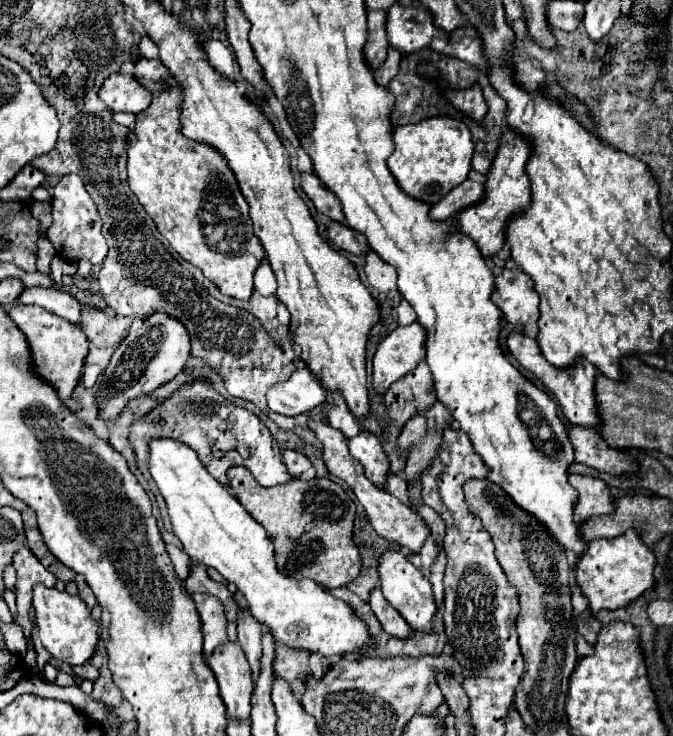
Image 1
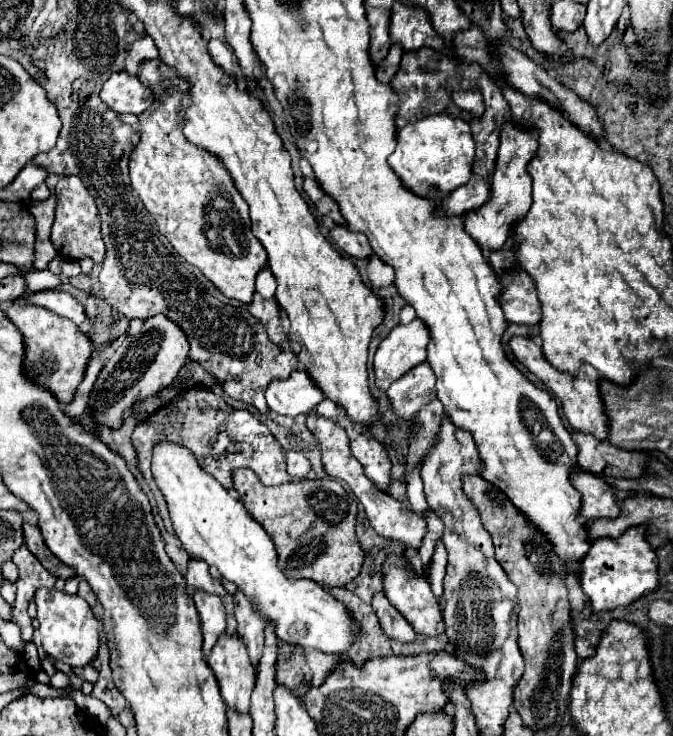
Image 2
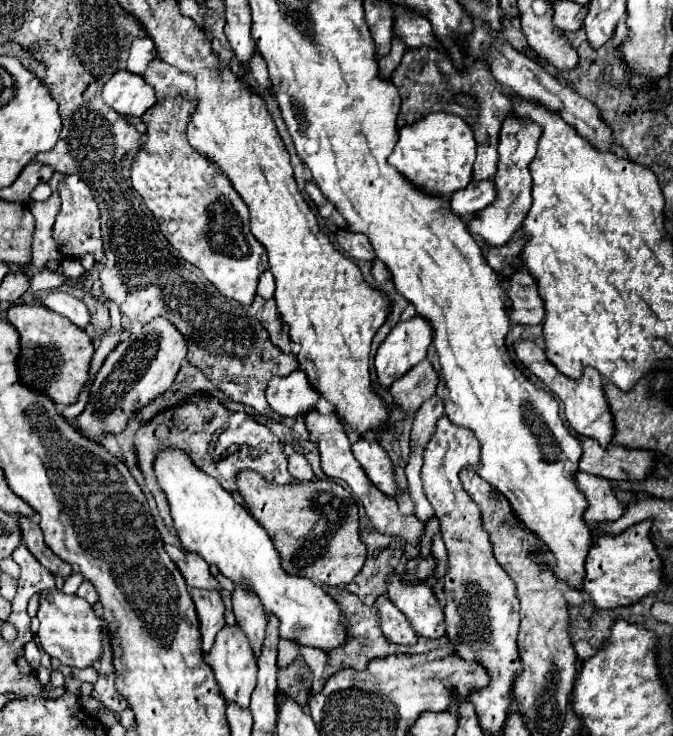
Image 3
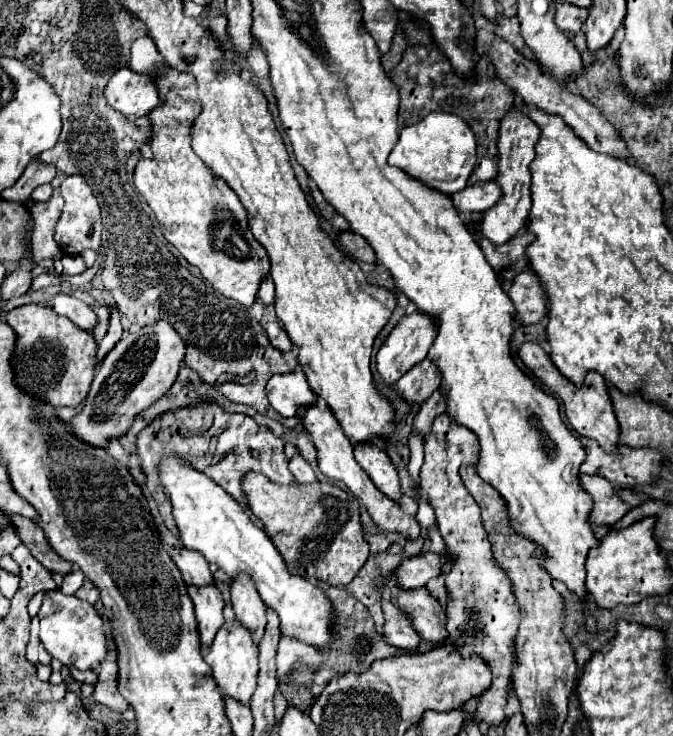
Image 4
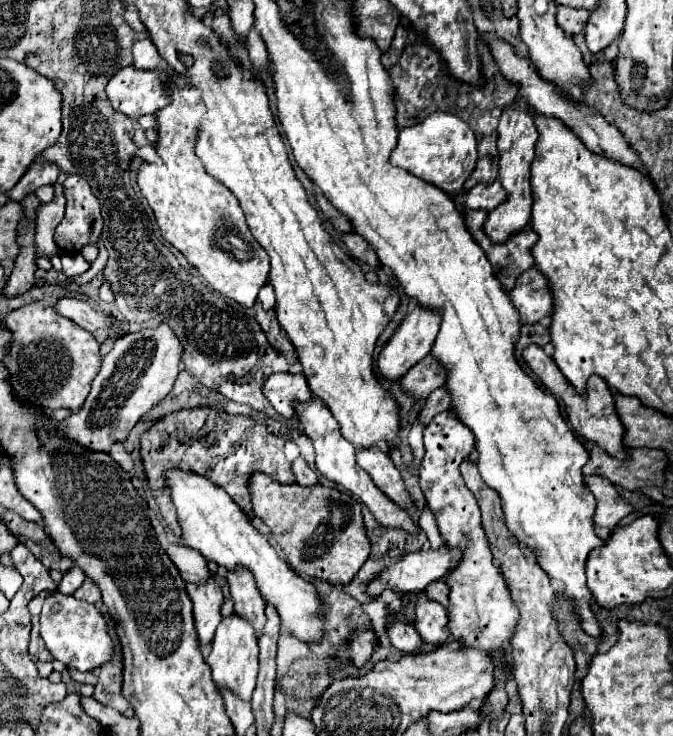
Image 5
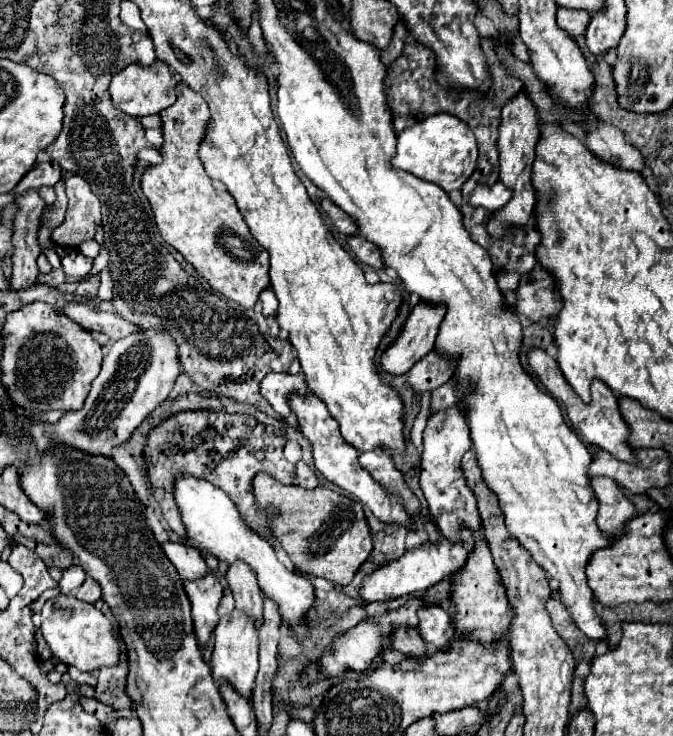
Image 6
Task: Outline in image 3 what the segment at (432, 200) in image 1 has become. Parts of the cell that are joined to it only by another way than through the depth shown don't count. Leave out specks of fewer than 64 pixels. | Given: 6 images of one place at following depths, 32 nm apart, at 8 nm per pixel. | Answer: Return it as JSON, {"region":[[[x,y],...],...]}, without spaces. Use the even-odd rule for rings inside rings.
{"region":[[[428,114],[416,124],[400,128],[400,138],[390,154],[390,166],[394,166],[408,182],[430,196],[450,196],[464,188],[472,180],[472,164],[476,158],[476,142],[470,126],[452,114]]]}

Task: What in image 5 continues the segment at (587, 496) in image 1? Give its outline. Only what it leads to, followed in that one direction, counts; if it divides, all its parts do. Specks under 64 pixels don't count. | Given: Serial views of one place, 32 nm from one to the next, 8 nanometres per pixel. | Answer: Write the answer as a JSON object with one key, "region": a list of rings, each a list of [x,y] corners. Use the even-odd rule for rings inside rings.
{"region":[[[584,476],[588,490],[596,496],[596,512],[594,524],[606,530],[614,530],[618,522],[628,516],[634,508],[618,494],[616,486],[604,476]]]}

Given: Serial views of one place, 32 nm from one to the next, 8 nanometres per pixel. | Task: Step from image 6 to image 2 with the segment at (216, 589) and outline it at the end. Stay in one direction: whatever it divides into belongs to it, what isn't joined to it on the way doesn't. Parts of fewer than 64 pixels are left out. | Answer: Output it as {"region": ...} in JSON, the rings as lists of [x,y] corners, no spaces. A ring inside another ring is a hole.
{"region":[[[194,592],[196,610],[202,622],[202,636],[204,636],[204,656],[208,658],[220,636],[226,632],[226,612],[224,604],[218,596],[208,592]]]}

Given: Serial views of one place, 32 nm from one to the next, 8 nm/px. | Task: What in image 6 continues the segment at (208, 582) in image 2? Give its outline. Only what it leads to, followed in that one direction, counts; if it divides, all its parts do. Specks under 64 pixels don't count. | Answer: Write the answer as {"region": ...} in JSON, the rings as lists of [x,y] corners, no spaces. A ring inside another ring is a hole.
{"region":[[[168,542],[162,548],[183,580],[198,580],[200,576],[206,576],[208,566],[196,548],[176,542]]]}

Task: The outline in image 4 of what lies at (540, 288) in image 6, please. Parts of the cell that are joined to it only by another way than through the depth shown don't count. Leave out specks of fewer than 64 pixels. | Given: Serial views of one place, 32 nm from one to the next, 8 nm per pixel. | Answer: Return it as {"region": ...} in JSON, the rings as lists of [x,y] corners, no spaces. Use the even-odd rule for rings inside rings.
{"region":[[[530,270],[516,274],[516,278],[512,280],[512,286],[508,290],[508,296],[516,306],[514,320],[518,324],[524,324],[524,326],[538,324],[548,312],[548,308],[546,308],[548,300],[544,298],[540,280]]]}

